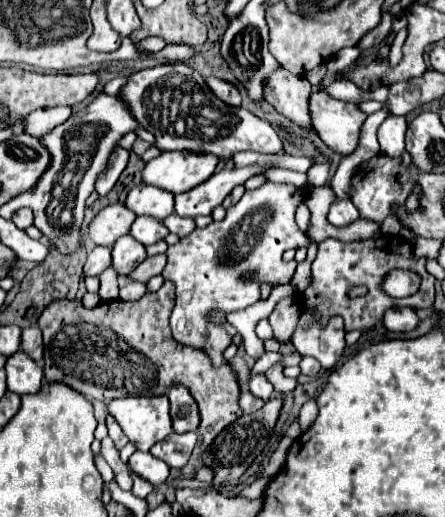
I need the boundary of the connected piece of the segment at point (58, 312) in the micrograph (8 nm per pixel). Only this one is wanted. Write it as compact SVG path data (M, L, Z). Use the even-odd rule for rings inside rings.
M170 280L162 284L158 292L146 294L142 300L124 302L112 300L102 302L96 308L84 308L80 300L54 300L44 308L38 318L38 326L44 336L44 380L46 382L64 382L70 388L84 394L88 400L100 400L108 404L114 398L126 396L162 396L172 384L184 384L200 408L200 428L202 444L208 448L212 440L234 420L242 416L238 406L238 384L232 368L224 364L222 368L212 368L208 356L192 346L176 344L170 336L168 318L174 308L176 288Z

